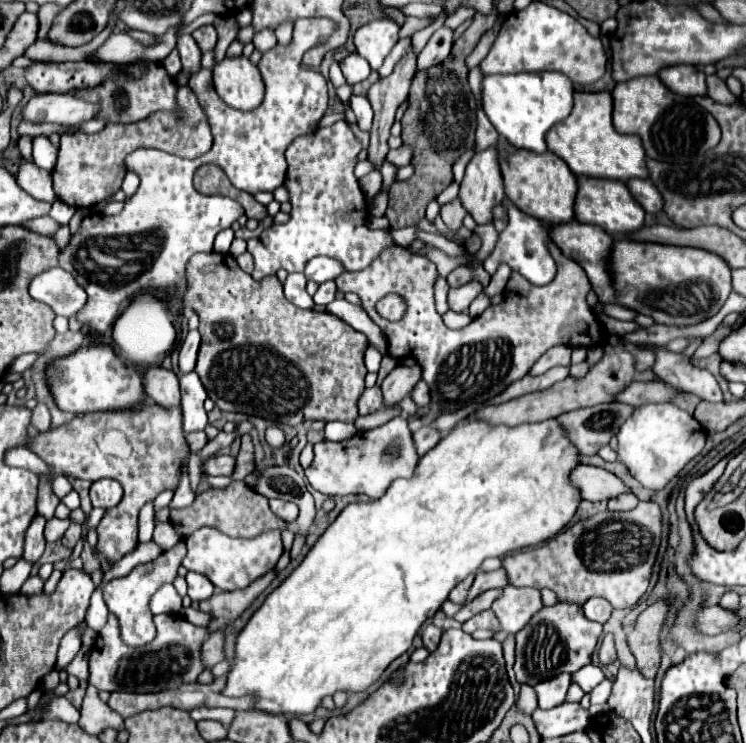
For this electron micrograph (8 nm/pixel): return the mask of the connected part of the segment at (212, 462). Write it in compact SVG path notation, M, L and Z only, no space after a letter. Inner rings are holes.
M212 456L212 458L204 460L202 470L208 476L232 476L234 474L234 466L236 466L236 458L234 456Z

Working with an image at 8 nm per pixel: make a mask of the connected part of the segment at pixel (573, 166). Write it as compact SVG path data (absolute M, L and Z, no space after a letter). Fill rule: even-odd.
M574 92L574 112L562 124L556 124L550 128L546 134L546 144L548 150L558 154L576 176L594 176L594 178L610 178L610 180L620 180L626 182L630 178L648 178L646 170L646 154L642 148L642 142L638 136L626 136L614 130L612 126L612 100L610 92Z

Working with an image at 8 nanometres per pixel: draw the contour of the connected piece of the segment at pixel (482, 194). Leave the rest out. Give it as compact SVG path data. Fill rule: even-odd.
M494 146L474 154L460 184L458 198L462 200L466 212L476 220L476 224L492 222L494 206L502 204L504 200L502 174Z

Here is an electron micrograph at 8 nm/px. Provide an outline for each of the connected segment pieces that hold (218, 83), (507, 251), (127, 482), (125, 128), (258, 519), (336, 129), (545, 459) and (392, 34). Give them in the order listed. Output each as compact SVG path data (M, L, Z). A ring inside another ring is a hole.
M226 56L218 62L214 66L214 88L236 110L254 110L264 98L262 76L246 56Z
M508 204L508 218L510 218L510 222L500 232L500 238L498 238L498 244L496 244L494 252L484 260L484 270L488 274L494 274L498 264L506 262L512 270L520 272L528 282L532 282L536 286L544 286L544 284L552 282L554 276L556 276L556 262L546 248L546 242L550 240L546 228L540 224L540 220L524 214L514 204Z
M142 404L138 412L88 412L70 422L40 432L26 444L60 476L74 476L95 482L112 478L120 482L124 494L120 503L105 512L98 524L96 558L116 564L138 544L138 512L146 502L152 502L158 492L176 490L182 464L190 448L182 432L182 408L162 408L158 404ZM108 450L108 456L106 456Z
M178 86L178 112L154 112L146 120L134 124L108 124L96 134L64 134L60 138L58 162L52 170L56 196L74 208L92 208L110 194L120 190L126 174L124 158L138 148L156 148L180 158L198 158L212 146L206 116L188 86Z
M234 482L226 490L212 488L212 490L198 494L194 504L190 504L188 508L172 510L170 520L182 538L190 536L190 532L194 532L202 526L212 526L228 536L238 536L238 538L254 538L266 530L286 530L288 528L288 524L284 520L280 520L278 516L274 516L270 512L268 498L254 492L244 482Z
M344 120L292 142L286 150L288 174L284 182L292 204L290 220L286 224L272 224L262 236L248 240L248 252L254 256L254 280L274 276L282 268L288 274L302 272L314 256L334 256L346 270L360 270L360 266L368 266L386 248L394 246L388 230L374 232L364 226L368 208L354 176L360 150L358 138Z
M466 420L450 430L448 436L444 436L426 456L420 458L414 476L412 478L398 478L390 484L386 494L378 500L348 504L340 516L328 526L328 530L320 536L320 540L314 544L314 548L308 552L308 556L302 560L302 564L266 598L266 602L260 606L260 610L254 612L254 616L248 620L244 630L240 632L236 640L236 660L230 668L228 682L224 688L226 696L244 696L244 694L256 694L256 708L272 712L272 714L286 714L286 716L302 716L312 712L324 696L332 696L336 690L346 692L362 692L368 686L372 686L380 674L388 668L392 660L396 660L400 654L404 654L412 646L412 638L418 634L420 626L436 614L436 610L446 602L450 590L462 582L468 574L476 572L480 564L490 556L506 556L508 552L536 546L540 542L546 542L554 534L558 534L576 514L578 504L582 498L578 496L578 488L570 484L570 472L580 464L580 452L574 448L574 444L568 438L566 428L556 420L546 420L542 424L520 424L520 426L492 426L482 424L482 420Z
M372 20L360 26L354 34L356 52L368 60L372 68L380 68L392 46L398 42L398 26L392 20Z

